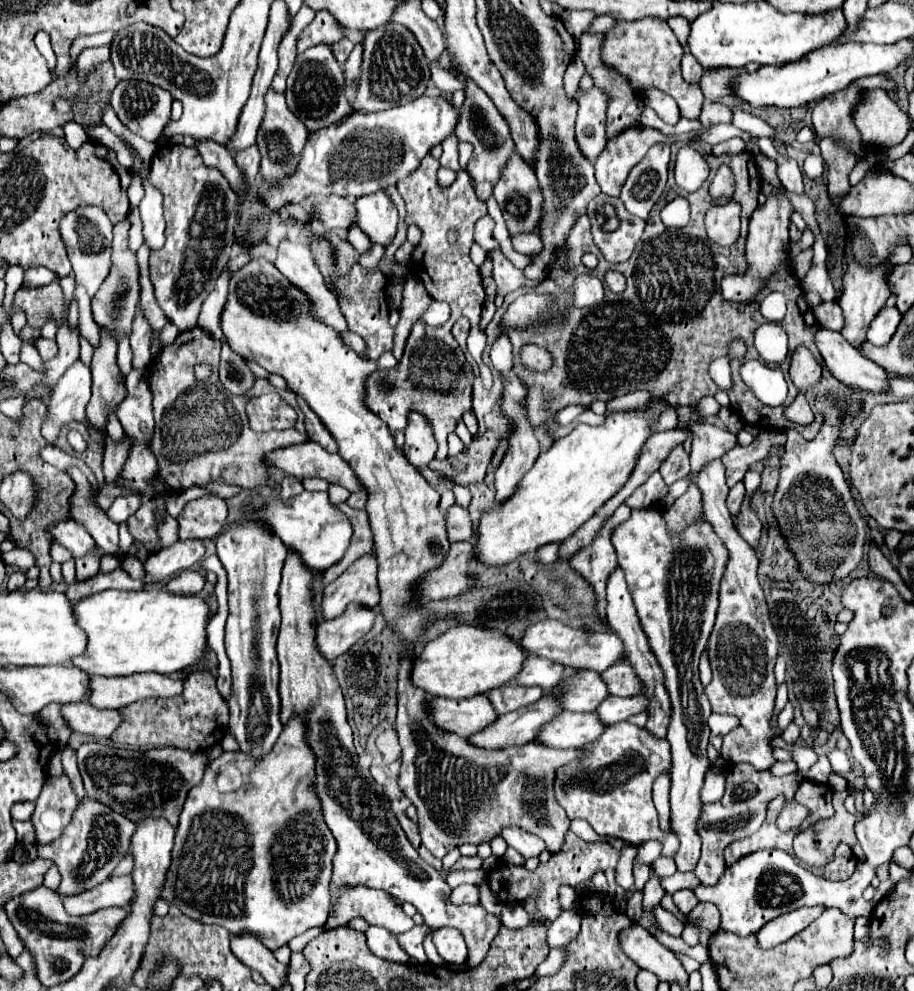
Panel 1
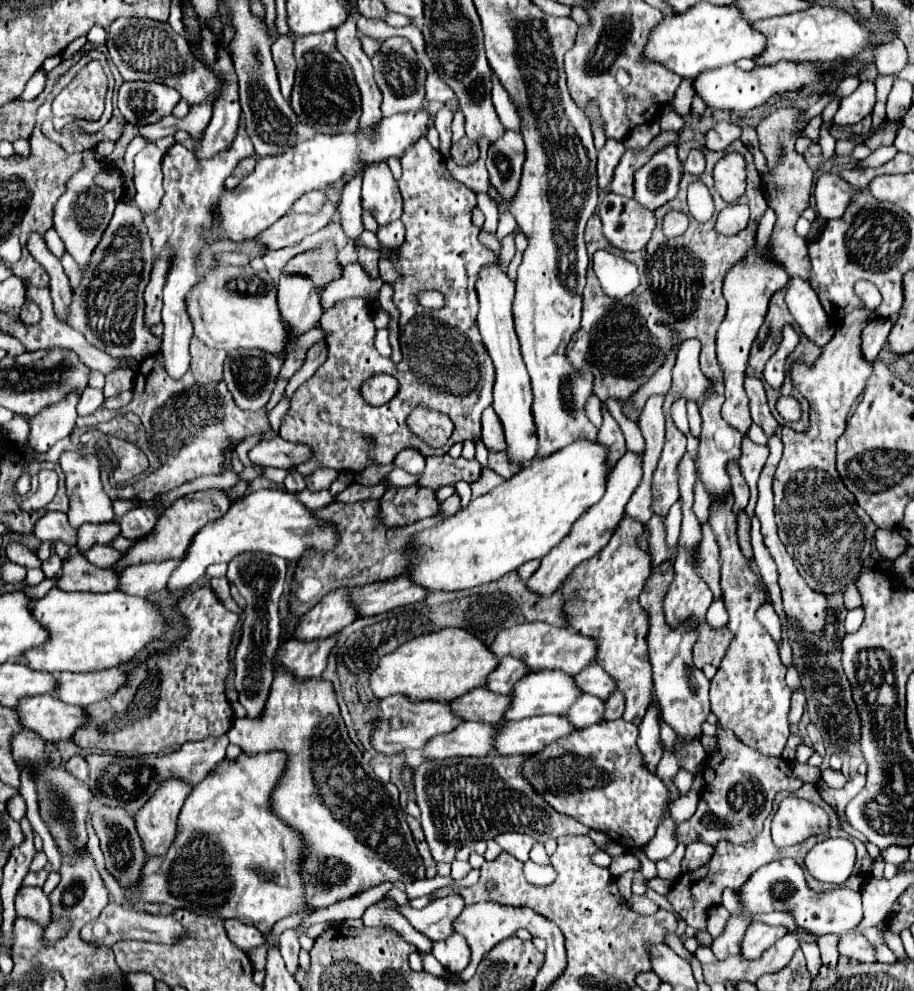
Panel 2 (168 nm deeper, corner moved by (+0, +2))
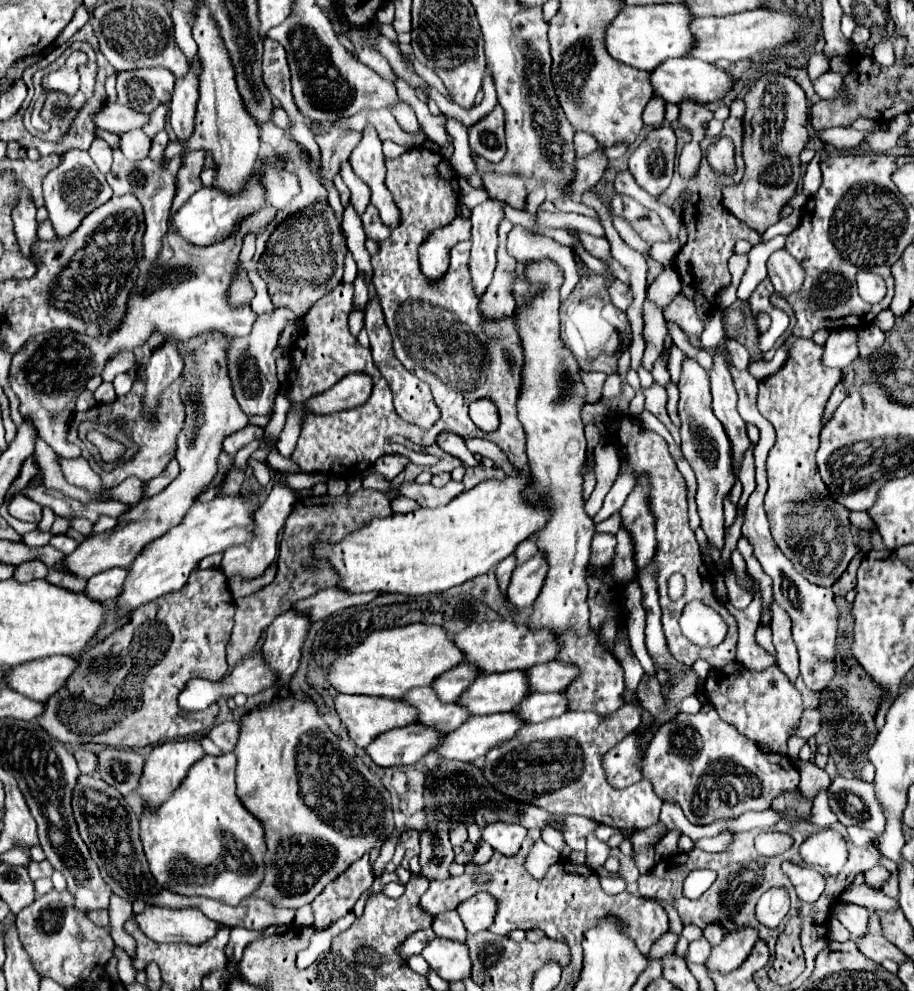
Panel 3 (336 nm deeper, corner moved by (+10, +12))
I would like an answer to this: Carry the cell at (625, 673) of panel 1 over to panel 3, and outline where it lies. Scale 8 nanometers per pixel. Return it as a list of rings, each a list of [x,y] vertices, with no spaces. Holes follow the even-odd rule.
[[[546,662],[524,670],[528,676],[528,692],[562,692],[574,678],[578,668],[572,664]]]

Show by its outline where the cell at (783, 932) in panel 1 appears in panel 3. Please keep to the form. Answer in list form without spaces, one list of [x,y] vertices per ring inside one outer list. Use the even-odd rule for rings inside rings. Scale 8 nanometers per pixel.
[[[744,928],[740,932],[730,932],[730,934],[726,934],[726,938],[720,946],[712,948],[704,966],[712,972],[728,974],[728,972],[736,970],[748,958],[756,940],[758,940],[758,936],[756,936],[756,930],[752,930],[752,928]]]

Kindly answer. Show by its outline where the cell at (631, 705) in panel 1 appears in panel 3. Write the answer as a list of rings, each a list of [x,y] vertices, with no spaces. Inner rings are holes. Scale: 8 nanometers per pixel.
[[[552,692],[552,694],[530,694],[512,712],[526,724],[532,724],[532,722],[548,720],[552,716],[560,716],[566,710],[568,710],[568,702],[564,700],[564,694]]]

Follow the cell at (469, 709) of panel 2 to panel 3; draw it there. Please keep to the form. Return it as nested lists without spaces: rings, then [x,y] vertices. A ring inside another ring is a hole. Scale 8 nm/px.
[[[414,688],[402,698],[402,702],[418,710],[418,724],[436,728],[440,732],[460,728],[460,724],[470,718],[468,712],[464,712],[464,708],[460,708],[458,704],[440,704],[430,688]]]

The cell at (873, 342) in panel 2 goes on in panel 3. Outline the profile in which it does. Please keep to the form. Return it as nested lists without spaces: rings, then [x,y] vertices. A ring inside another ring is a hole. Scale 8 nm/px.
[[[852,328],[832,330],[826,344],[824,344],[822,364],[842,370],[842,368],[850,366],[856,356],[858,356],[856,330],[852,330]]]

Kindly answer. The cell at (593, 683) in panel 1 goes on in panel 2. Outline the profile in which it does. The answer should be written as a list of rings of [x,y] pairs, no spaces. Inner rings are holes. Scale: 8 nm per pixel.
[[[540,670],[528,674],[528,678],[522,678],[516,684],[512,696],[514,700],[510,710],[504,714],[504,720],[522,720],[536,714],[566,714],[570,706],[582,696],[582,690],[578,688],[574,676],[566,674],[564,670]]]

